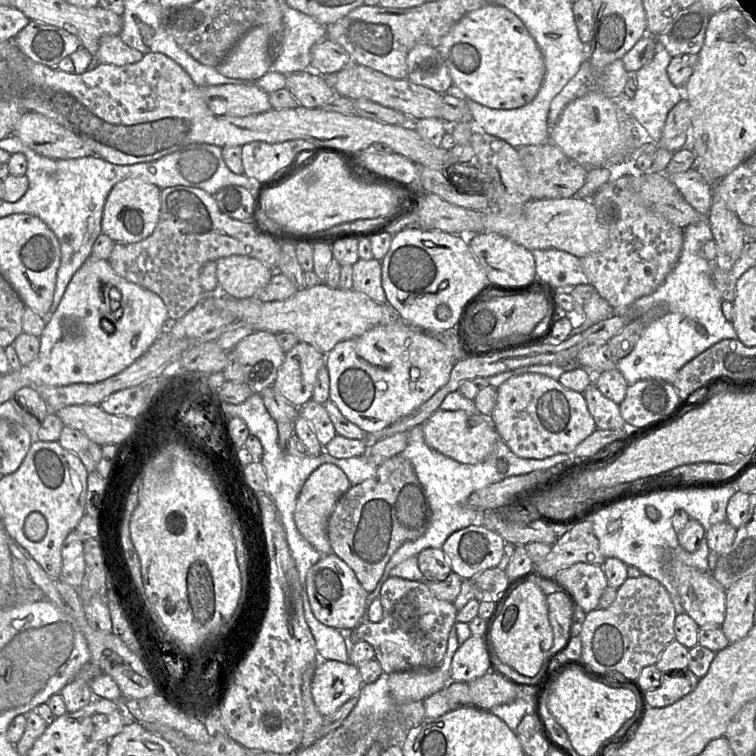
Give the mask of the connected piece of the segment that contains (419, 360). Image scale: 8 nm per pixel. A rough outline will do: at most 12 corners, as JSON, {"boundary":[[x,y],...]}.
{"boundary":[[378,325],[326,355],[329,398],[367,434],[455,364],[435,336]]}

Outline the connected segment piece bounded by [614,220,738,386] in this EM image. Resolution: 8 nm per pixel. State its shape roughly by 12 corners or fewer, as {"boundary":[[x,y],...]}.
{"boundary":[[707,220],[683,229],[677,264],[625,313],[667,303],[630,354],[628,386],[673,384],[693,358],[737,333],[722,312],[703,246]]}

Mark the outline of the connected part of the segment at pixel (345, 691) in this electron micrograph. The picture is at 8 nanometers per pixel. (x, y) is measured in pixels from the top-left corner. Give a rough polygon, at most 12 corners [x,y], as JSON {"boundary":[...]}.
{"boundary":[[320,660],[311,693],[327,717],[358,695],[357,665]]}

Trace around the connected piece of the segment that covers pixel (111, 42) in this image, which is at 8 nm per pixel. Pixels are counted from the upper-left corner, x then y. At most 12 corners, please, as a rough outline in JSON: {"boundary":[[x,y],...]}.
{"boundary":[[105,35],[95,59],[123,66],[139,62],[140,51],[126,45],[120,35]]}

